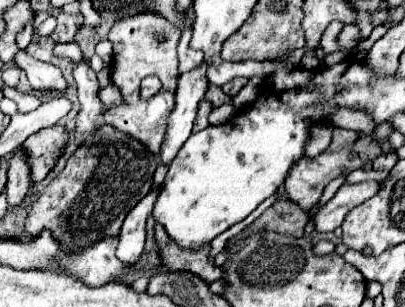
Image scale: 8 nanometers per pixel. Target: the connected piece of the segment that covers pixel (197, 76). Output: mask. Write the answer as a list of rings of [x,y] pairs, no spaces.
[[[204,60],[200,66],[192,68],[190,72],[184,72],[178,80],[176,90],[176,108],[172,112],[172,120],[168,124],[168,136],[164,138],[160,158],[162,162],[170,164],[176,156],[176,152],[182,148],[182,144],[188,140],[192,132],[192,124],[198,112],[200,102],[204,100],[208,92],[208,62]]]

